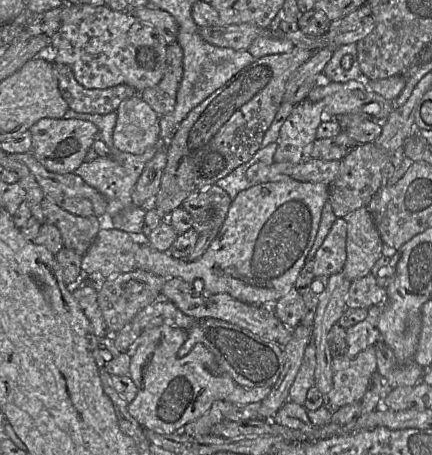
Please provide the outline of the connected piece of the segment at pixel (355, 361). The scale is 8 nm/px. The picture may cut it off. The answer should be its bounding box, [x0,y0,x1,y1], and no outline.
[325,346,377,409]

